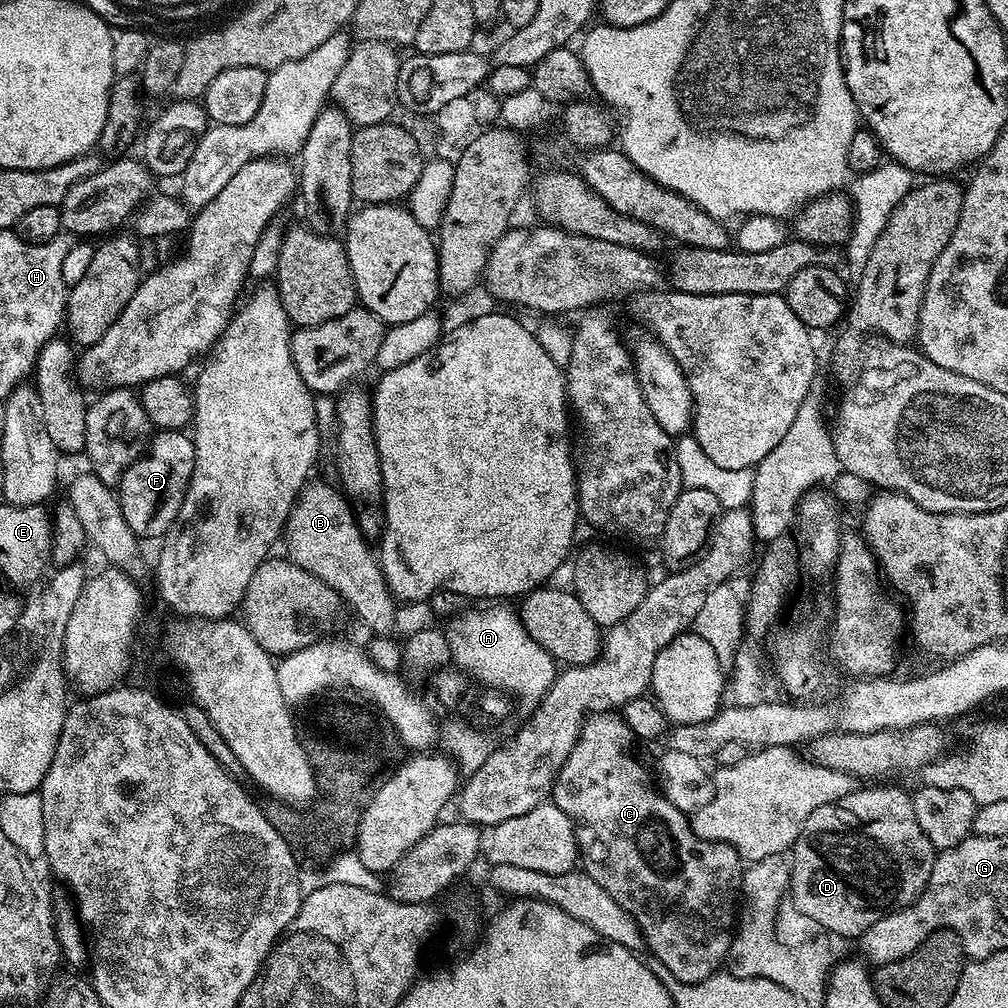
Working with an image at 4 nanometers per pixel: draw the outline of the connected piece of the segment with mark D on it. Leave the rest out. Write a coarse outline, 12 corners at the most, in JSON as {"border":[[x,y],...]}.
{"border":[[911,795],[818,806],[792,901],[833,937],[911,908],[938,850]]}

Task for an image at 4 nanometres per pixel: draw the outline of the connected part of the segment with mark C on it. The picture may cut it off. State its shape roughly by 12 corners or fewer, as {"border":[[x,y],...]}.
{"border":[[612,710],[550,800],[647,951],[697,984],[728,959],[729,844],[648,785]]}

